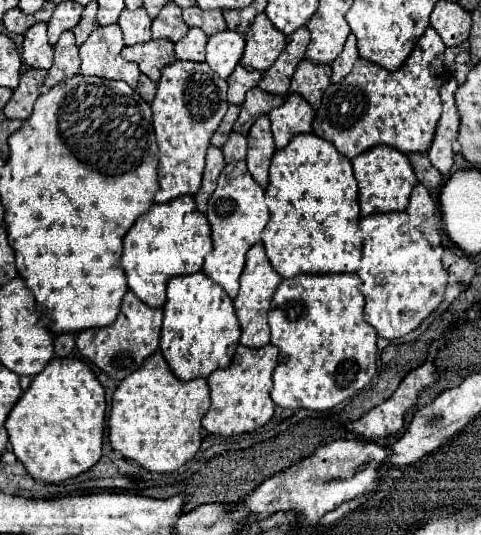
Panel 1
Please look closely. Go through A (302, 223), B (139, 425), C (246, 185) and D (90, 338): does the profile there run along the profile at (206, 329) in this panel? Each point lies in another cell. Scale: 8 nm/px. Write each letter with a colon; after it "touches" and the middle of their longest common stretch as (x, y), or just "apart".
A: apart
B: touches (174, 373)
C: touches (217, 283)
D: touches (160, 329)

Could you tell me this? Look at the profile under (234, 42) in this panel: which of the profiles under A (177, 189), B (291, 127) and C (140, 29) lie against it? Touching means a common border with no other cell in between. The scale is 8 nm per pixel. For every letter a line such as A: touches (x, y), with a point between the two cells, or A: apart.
A: touches (214, 71)
B: apart
C: apart

